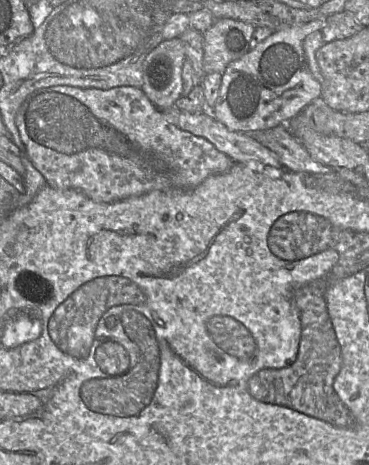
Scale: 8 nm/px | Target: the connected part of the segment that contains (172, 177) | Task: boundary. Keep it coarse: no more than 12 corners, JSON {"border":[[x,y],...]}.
{"border":[[41,88],[16,126],[48,185],[97,202],[234,161],[142,88]]}

